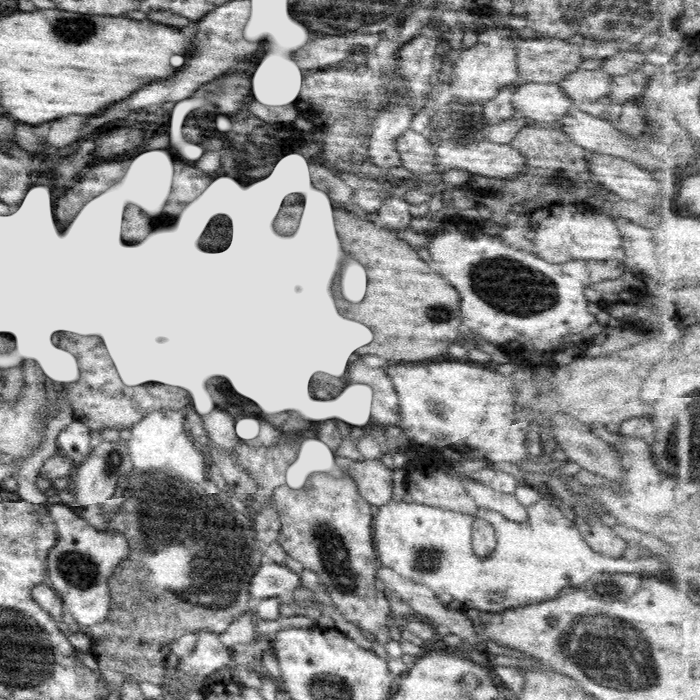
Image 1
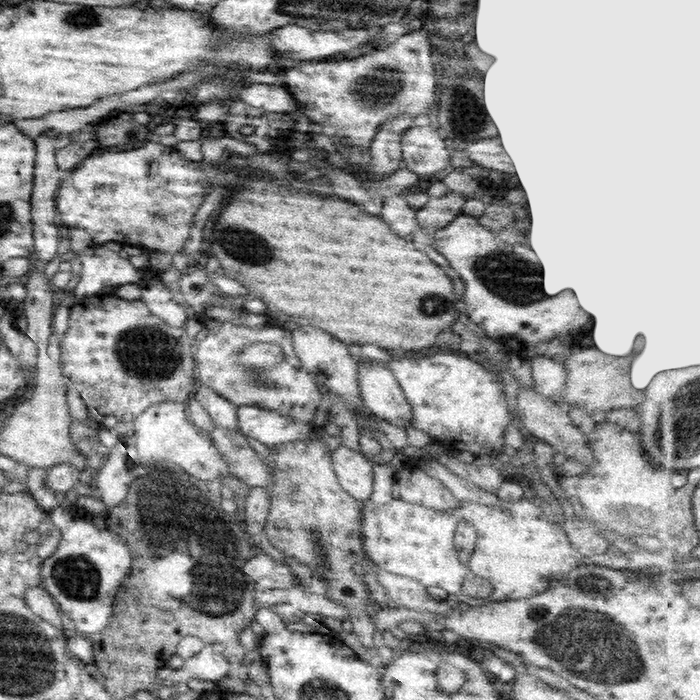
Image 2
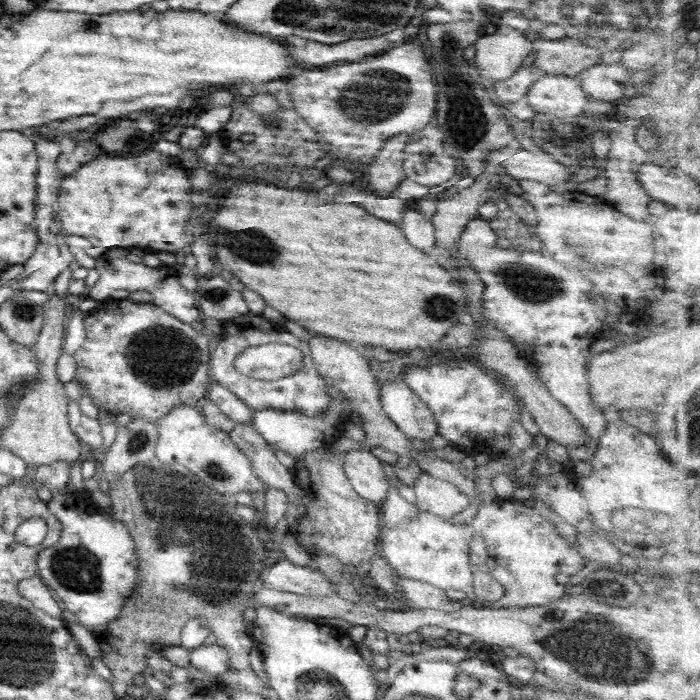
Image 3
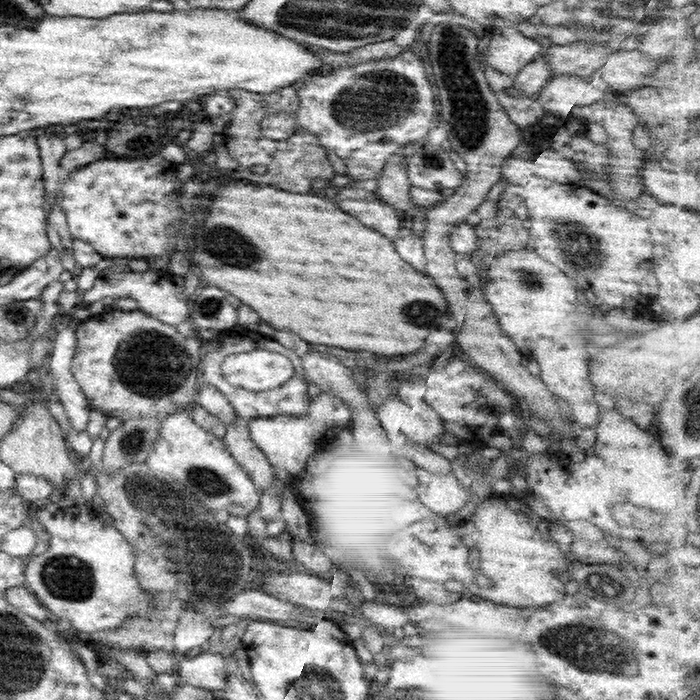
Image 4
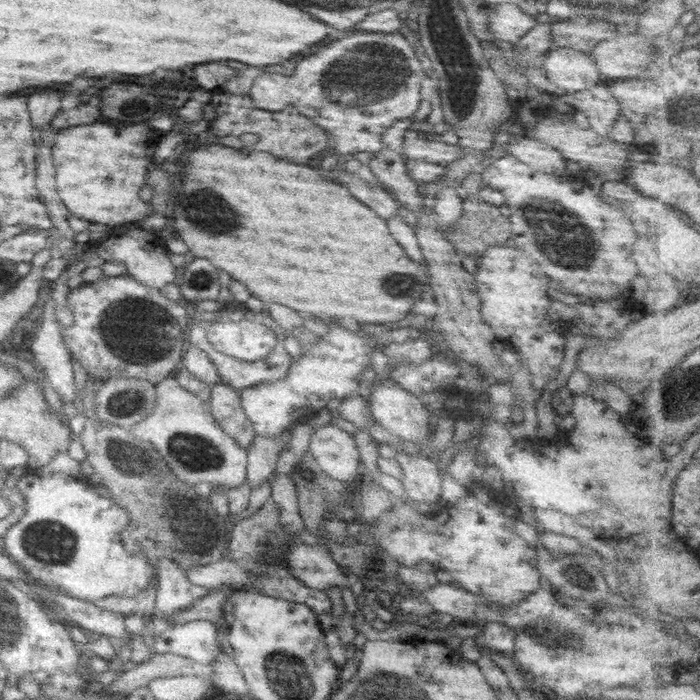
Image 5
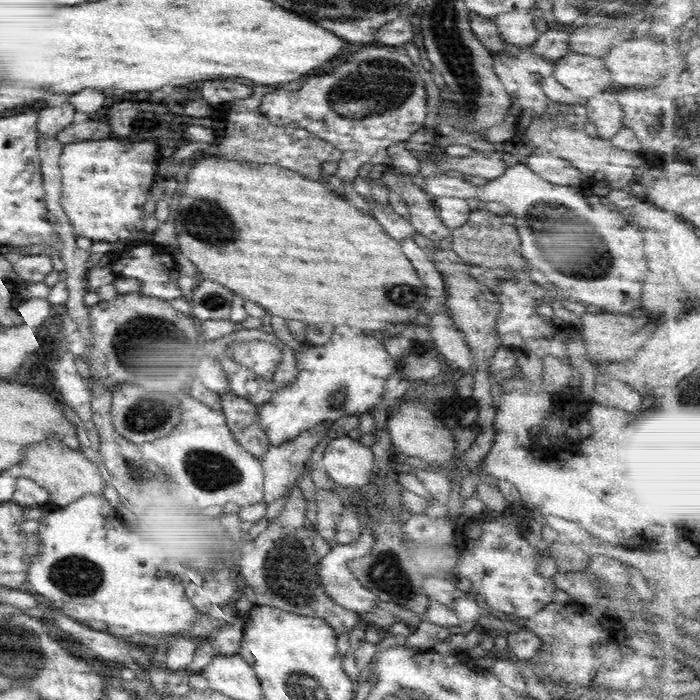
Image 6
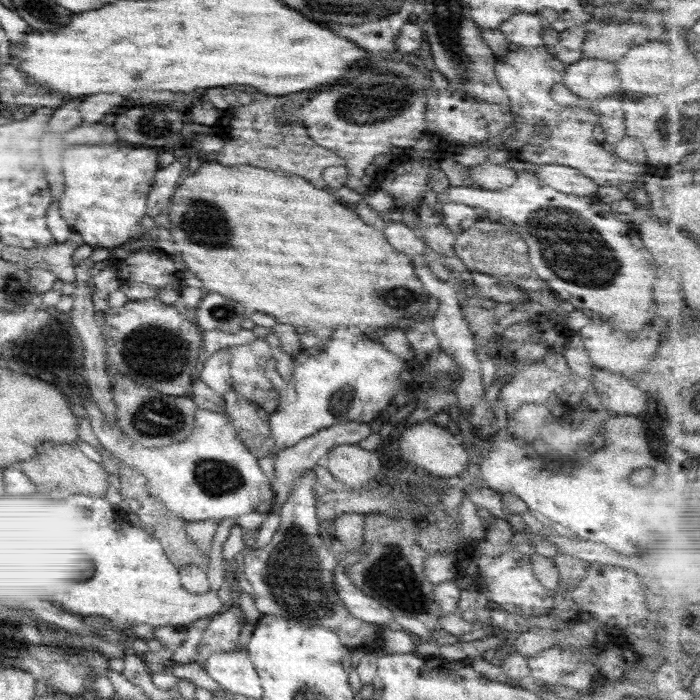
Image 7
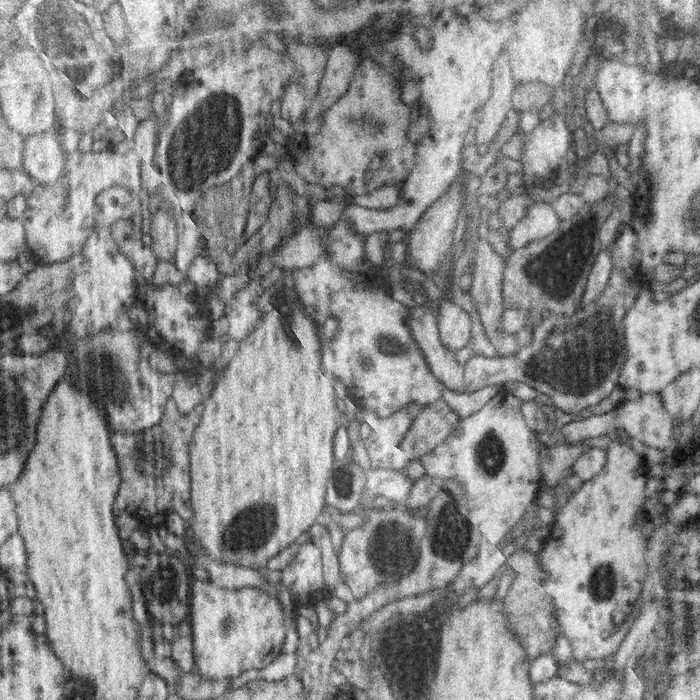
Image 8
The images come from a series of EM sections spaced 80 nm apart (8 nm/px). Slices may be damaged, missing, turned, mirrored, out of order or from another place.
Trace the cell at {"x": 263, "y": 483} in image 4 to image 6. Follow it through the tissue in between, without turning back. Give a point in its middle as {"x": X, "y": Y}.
{"x": 242, "y": 416}

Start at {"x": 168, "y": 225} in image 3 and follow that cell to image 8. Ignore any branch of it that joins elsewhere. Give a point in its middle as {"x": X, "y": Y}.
{"x": 234, "y": 632}

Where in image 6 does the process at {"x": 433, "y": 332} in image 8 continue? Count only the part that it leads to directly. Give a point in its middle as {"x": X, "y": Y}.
{"x": 282, "y": 465}

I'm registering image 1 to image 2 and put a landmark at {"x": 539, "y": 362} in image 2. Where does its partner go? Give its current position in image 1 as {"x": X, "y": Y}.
{"x": 538, "y": 370}

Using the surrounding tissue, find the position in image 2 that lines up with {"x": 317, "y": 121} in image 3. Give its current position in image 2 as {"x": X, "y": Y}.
{"x": 317, "y": 112}

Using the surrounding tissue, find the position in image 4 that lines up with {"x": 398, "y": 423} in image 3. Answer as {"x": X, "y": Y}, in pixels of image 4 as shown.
{"x": 388, "y": 431}

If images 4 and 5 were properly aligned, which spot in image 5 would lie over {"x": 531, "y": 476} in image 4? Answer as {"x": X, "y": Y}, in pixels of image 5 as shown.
{"x": 508, "y": 464}

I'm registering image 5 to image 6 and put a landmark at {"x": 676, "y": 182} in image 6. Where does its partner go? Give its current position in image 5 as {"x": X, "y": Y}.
{"x": 667, "y": 175}

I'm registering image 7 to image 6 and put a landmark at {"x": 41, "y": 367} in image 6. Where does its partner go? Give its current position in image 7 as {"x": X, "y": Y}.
{"x": 36, "y": 359}

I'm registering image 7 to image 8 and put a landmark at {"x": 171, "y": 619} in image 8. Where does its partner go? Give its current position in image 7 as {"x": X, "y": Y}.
{"x": 122, "y": 124}

